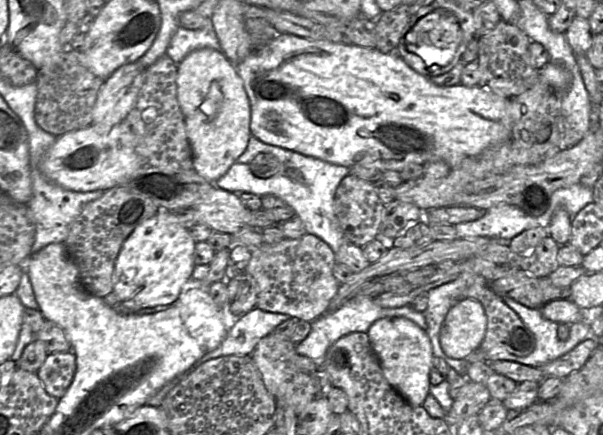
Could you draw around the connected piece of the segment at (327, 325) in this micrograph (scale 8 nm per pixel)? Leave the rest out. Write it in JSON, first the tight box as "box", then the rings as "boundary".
{"box":[296,297,427,369],"boundary":[[[354,297],[345,302],[340,308],[332,312],[325,312],[311,323],[311,330],[308,336],[296,344],[298,355],[309,357],[320,369],[323,367],[326,354],[331,345],[339,338],[355,331],[367,332],[370,326],[378,319],[403,317],[426,330],[427,323],[422,312],[418,312],[411,305],[401,307],[381,307],[371,297]]]}

